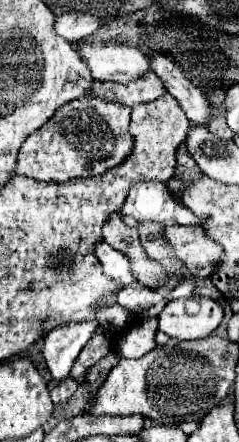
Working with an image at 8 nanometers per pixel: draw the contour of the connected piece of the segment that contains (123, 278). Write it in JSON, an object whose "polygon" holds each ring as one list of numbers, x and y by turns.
{"polygon":[[98,241,94,247,94,255,98,257,104,273,112,277,118,285,126,287,134,283,134,277,130,273,130,261,126,261,124,253,116,253,116,249,110,249,106,241]]}

